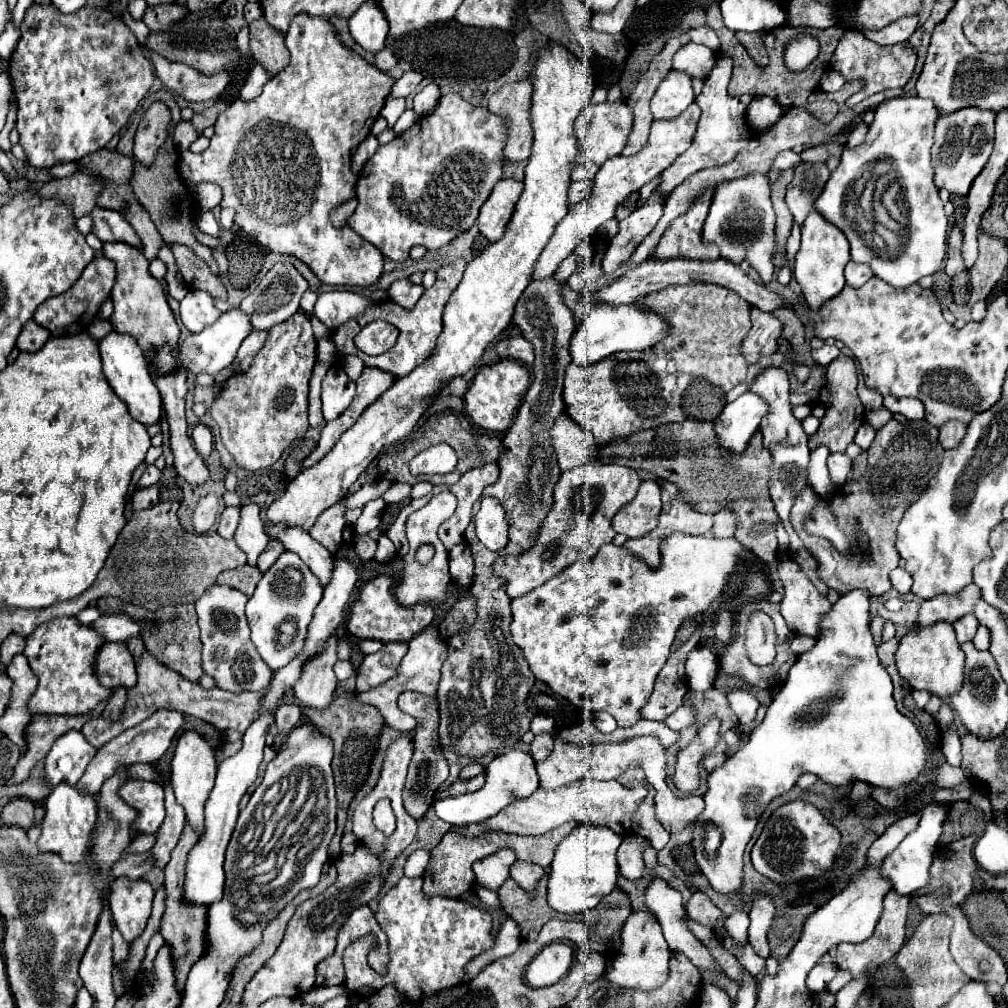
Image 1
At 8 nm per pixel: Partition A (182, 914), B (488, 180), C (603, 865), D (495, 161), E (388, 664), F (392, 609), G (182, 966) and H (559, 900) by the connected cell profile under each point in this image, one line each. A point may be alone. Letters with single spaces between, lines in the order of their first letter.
A G
B D
C H
E
F

